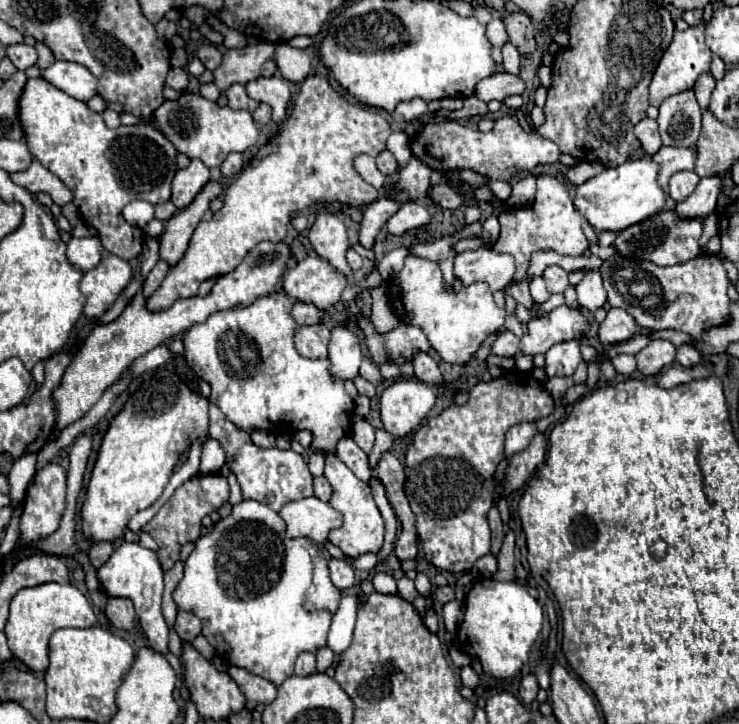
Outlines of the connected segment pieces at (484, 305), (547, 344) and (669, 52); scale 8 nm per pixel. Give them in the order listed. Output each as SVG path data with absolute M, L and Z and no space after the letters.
M408 255L402 271L392 279L388 297L396 309L396 315L406 325L416 325L428 337L428 343L436 349L442 361L452 365L464 365L480 349L482 341L504 325L506 309L500 309L486 283L472 283L460 291L446 291L442 271L438 263Z
M562 305L546 317L530 319L526 327L528 329L520 339L520 351L534 357L536 353L546 353L560 341L582 337L588 329L588 319L578 309Z
M709 3L703 9L703 21L701 24L695 27L688 27L686 31L674 31L674 39L672 43L668 45L668 49L664 51L656 71L654 71L654 77L652 77L652 83L650 83L650 105L654 107L660 107L660 103L670 97L670 95L676 95L680 91L686 91L690 87L694 87L694 81L698 79L700 73L708 71L710 69L710 57L712 57L712 51L706 47L705 43L705 28L712 17L713 8Z

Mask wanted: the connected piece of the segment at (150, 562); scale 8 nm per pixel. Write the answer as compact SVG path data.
M122 543L120 547L114 549L112 557L98 569L98 581L104 587L108 597L126 597L134 603L136 615L140 619L140 625L150 641L150 647L162 655L166 655L168 663L174 667L176 675L182 675L182 663L176 655L170 653L168 649L168 625L162 617L162 591L164 591L164 581L162 581L162 567L158 561L158 555L150 549L140 547L138 543Z

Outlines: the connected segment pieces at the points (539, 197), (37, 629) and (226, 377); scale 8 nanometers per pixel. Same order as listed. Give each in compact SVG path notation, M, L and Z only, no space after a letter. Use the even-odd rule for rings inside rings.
M538 177L534 203L522 209L508 209L498 219L502 231L492 249L514 257L518 267L518 271L514 273L514 281L522 281L528 277L528 265L534 251L556 251L560 255L576 257L588 249L588 239L582 231L582 217L576 211L572 197L568 195L568 187L560 177Z
M42 583L38 587L24 587L16 591L10 601L10 617L6 621L6 639L10 651L32 671L46 671L48 667L48 639L62 627L92 627L96 615L90 601L74 587L60 583Z
M274 293L254 301L244 309L218 311L204 323L194 325L184 333L184 357L194 373L212 385L212 393L208 397L210 403L214 403L242 431L250 433L256 429L308 429L314 435L312 449L334 453L336 443L348 435L354 403L352 397L344 391L342 381L330 373L328 359L306 359L296 351L294 335L298 325L290 315L290 307L294 303L296 301L286 293Z

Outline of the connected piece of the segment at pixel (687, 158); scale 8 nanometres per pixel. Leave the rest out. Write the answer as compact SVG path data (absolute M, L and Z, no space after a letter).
M660 147L660 151L652 159L660 167L658 183L662 183L664 191L668 191L666 183L668 183L670 175L676 171L684 171L684 169L692 171L694 161L696 161L696 153L690 147Z

